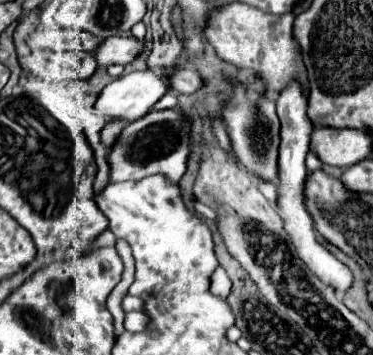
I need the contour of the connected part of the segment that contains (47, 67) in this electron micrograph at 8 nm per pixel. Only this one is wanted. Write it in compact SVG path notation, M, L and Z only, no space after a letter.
M33 50L29 56L23 56L19 64L35 78L47 80L85 80L93 76L97 68L93 54L51 50Z

